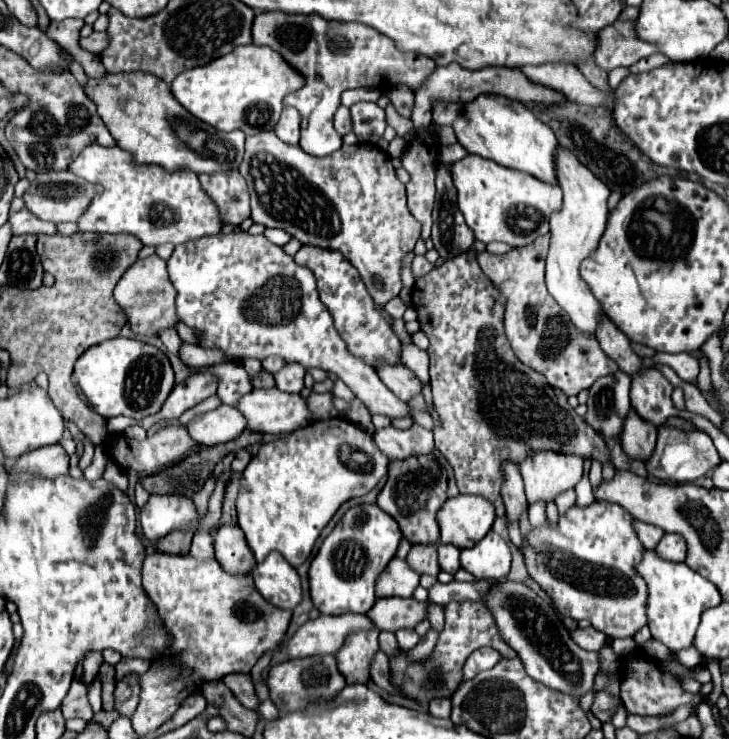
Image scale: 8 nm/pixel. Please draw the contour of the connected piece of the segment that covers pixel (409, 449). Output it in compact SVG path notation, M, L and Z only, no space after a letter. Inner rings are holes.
M413 424L407 430L397 430L393 426L375 430L375 442L379 450L389 458L389 462L435 452L433 434L419 424Z

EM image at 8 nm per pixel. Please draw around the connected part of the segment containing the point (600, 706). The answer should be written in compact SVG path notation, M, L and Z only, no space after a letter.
M599 692L595 696L595 702L591 706L591 712L601 720L601 722L609 722L609 718L613 718L613 710L617 710L617 706L621 706L619 698L613 698L613 694L609 692Z

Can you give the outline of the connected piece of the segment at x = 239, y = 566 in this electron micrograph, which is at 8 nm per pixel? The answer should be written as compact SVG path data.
M233 524L221 526L215 532L213 540L215 540L215 558L225 572L251 574L251 570L257 566L253 552L249 550L239 526Z

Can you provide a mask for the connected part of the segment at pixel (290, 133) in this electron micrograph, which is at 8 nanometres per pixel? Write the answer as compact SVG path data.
M285 106L281 118L275 126L275 134L287 144L297 144L299 142L299 124L301 124L301 116L297 114L297 110L293 110L291 106Z

